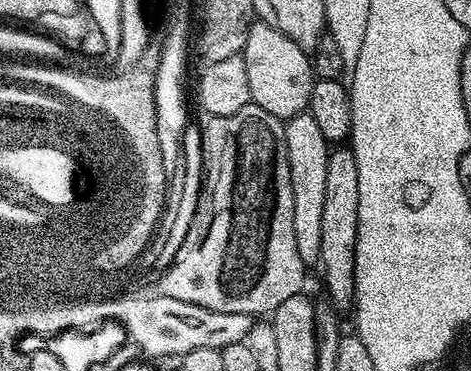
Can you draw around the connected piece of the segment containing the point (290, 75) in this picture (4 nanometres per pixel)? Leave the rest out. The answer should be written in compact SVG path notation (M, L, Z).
M255 21L250 27L248 40L240 56L244 60L244 68L248 68L248 88L253 105L264 108L264 112L283 120L301 114L309 107L312 88L316 81L312 58L307 51L302 50L292 40L288 40L288 36L276 32L276 28L272 28L264 21Z

